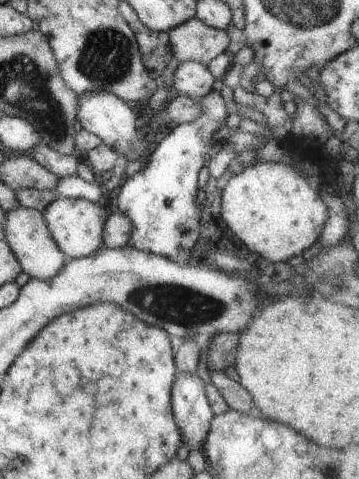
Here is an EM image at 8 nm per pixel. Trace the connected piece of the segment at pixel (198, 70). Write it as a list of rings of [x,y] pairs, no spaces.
[[[186,61],[176,69],[170,89],[172,94],[190,95],[192,98],[201,99],[213,89],[215,79],[207,65],[198,61]]]

